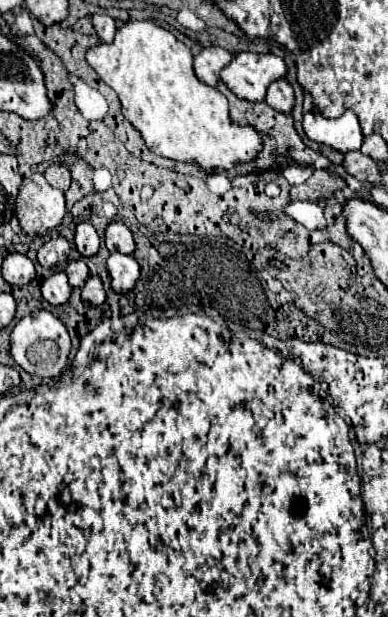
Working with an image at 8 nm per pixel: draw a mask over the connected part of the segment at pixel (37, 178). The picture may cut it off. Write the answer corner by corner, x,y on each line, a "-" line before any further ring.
42,173
26,175
16,197
16,217
30,237
56,229
66,215
64,193
54,189

